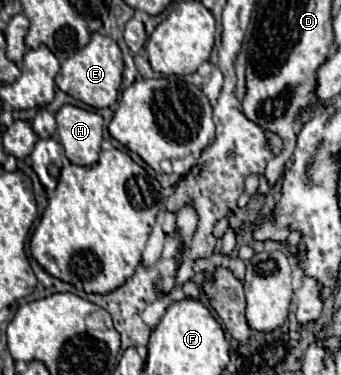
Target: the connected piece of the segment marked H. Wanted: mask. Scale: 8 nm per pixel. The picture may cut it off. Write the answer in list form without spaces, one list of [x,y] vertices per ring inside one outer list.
[[[71,104],[63,106],[55,118],[59,142],[65,148],[65,156],[73,164],[83,166],[97,162],[103,140],[103,118],[97,112]]]

